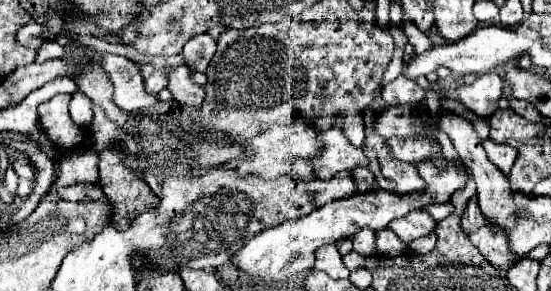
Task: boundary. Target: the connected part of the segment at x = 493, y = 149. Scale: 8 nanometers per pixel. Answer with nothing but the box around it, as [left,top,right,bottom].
[483,138,517,174]

